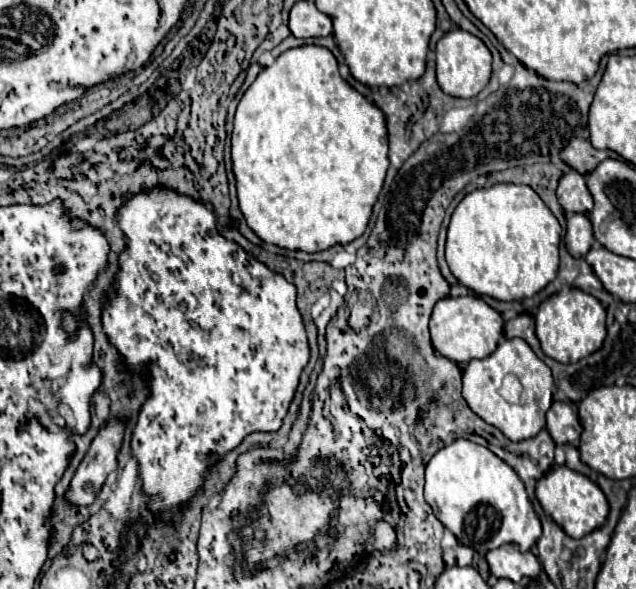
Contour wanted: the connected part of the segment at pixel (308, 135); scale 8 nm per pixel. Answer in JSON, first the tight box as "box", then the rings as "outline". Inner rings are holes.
{"box":[232,46,388,252],"outline":[[[300,46],[282,52],[276,62],[264,68],[252,86],[244,92],[242,100],[238,102],[236,116],[234,116],[234,130],[232,130],[232,172],[236,178],[238,190],[238,204],[246,218],[246,224],[254,230],[254,234],[274,246],[288,248],[288,250],[304,250],[304,252],[320,252],[334,244],[348,244],[364,234],[368,220],[372,216],[372,206],[382,190],[384,176],[388,170],[388,132],[384,126],[384,114],[372,102],[368,102],[362,94],[358,94],[338,72],[338,62],[334,54],[324,46]]]}

